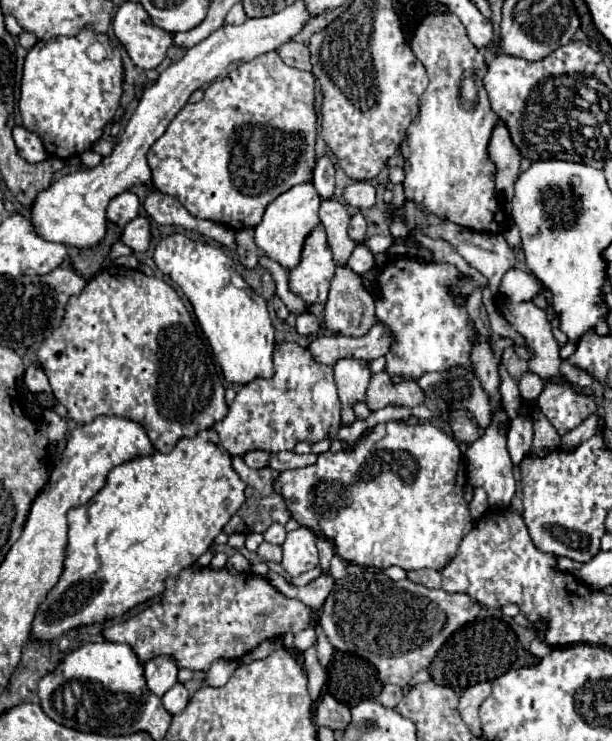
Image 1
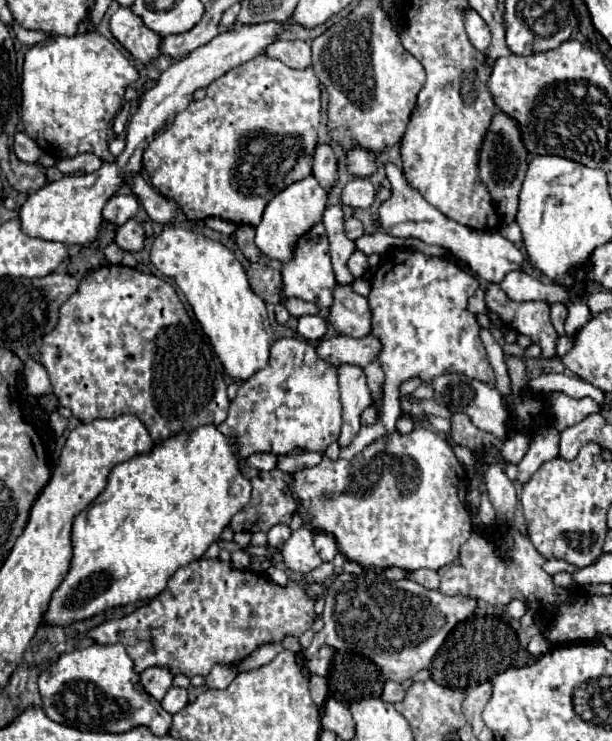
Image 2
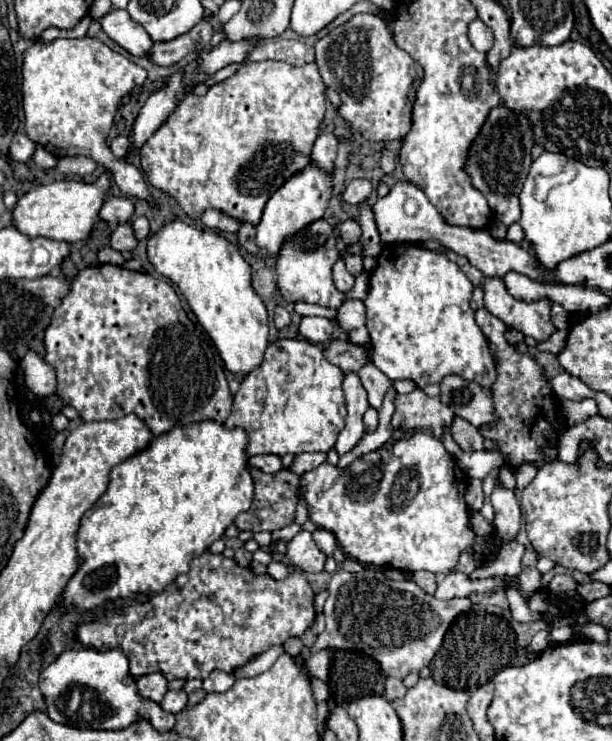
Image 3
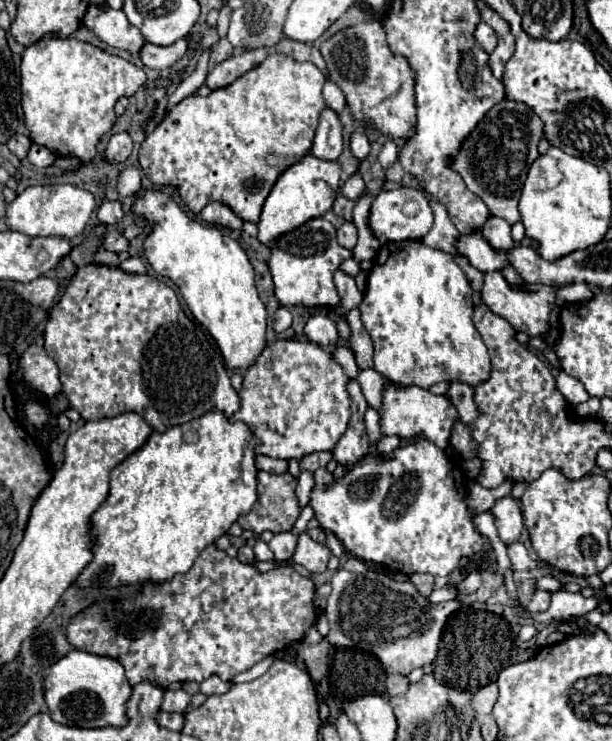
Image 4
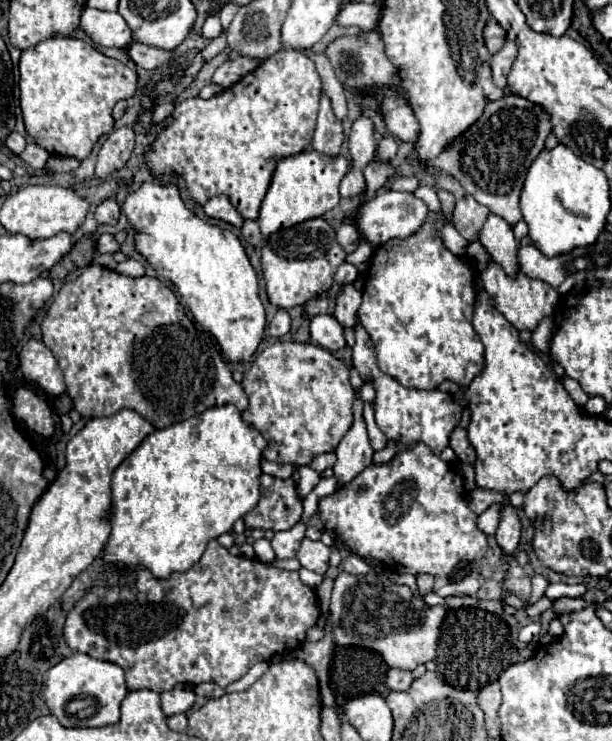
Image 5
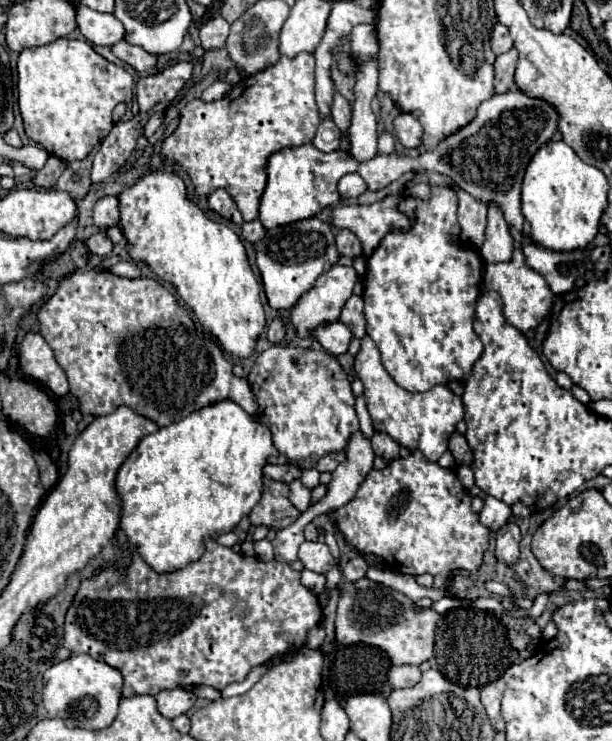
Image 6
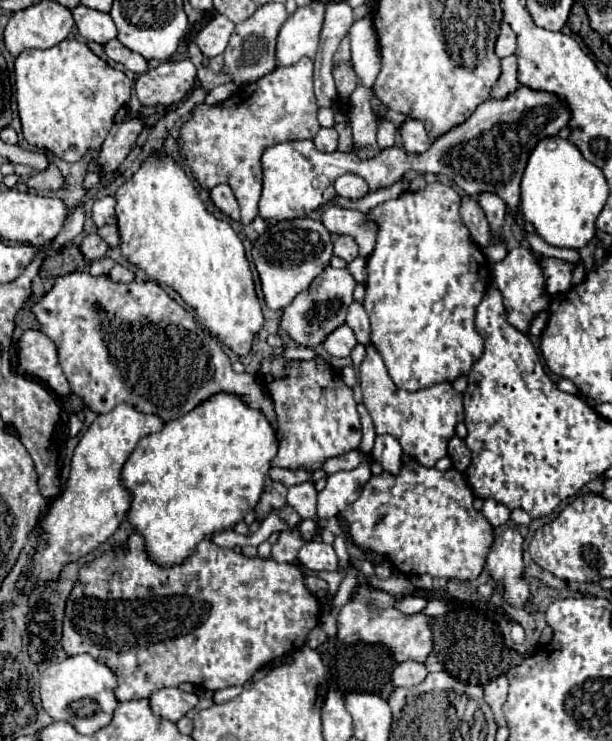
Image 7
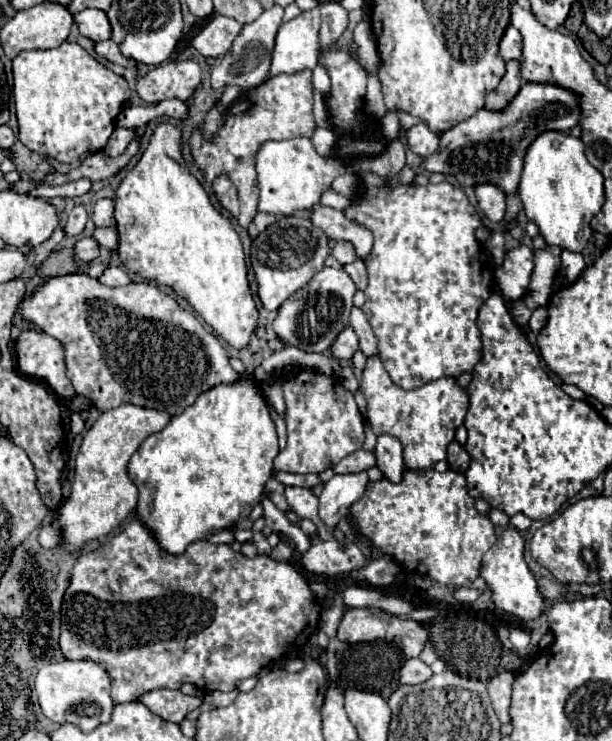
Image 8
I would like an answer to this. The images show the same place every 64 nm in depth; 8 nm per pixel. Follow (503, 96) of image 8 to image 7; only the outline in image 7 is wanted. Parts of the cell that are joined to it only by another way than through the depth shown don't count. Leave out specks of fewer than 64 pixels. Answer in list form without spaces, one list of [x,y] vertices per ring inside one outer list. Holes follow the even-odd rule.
[[[506,56],[500,60],[500,68],[502,68],[502,74],[498,78],[498,82],[494,84],[492,88],[492,98],[502,98],[502,96],[508,96],[510,92],[514,92],[520,84],[518,84],[518,78],[516,78],[516,56]]]

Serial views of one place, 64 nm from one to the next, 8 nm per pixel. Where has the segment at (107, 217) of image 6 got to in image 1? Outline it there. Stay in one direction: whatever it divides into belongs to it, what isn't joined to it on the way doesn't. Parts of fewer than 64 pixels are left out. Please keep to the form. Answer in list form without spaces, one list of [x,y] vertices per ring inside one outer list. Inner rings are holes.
[[[122,192],[110,202],[108,220],[118,226],[126,226],[130,220],[138,216],[138,210],[140,210],[138,196],[134,192]]]

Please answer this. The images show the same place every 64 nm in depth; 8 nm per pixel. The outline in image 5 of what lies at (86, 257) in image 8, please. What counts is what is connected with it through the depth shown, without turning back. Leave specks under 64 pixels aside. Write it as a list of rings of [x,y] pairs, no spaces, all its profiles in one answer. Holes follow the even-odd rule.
[[[102,234],[98,238],[98,242],[96,242],[96,248],[98,248],[98,252],[110,252],[110,254],[114,254],[114,252],[118,252],[120,244],[116,242],[114,234]]]

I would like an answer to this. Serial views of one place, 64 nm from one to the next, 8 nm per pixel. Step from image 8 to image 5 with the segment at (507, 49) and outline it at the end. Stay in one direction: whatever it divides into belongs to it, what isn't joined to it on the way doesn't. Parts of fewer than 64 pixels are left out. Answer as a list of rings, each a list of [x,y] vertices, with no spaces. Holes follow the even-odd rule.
[[[490,20],[484,28],[484,42],[486,42],[486,48],[490,54],[498,52],[498,48],[502,48],[504,44],[504,38],[506,38],[506,32],[502,26],[498,26],[494,20]]]

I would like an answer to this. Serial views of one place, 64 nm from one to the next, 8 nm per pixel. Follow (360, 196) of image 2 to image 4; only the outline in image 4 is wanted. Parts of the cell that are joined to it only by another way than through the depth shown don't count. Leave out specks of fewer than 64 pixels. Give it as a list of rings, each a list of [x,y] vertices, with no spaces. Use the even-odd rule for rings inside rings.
[[[352,174],[352,176],[346,180],[342,192],[344,192],[344,196],[346,196],[348,200],[358,200],[358,198],[366,192],[366,184],[364,184],[364,180],[362,180],[358,174]]]

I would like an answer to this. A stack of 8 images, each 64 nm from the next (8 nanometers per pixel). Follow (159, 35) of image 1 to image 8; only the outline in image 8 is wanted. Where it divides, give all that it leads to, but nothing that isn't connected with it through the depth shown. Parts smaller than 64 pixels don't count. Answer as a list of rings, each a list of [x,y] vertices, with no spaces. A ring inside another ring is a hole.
[[[86,8],[78,14],[74,14],[74,22],[78,24],[80,34],[94,42],[102,42],[112,36],[112,26],[108,22],[108,16],[102,10]]]

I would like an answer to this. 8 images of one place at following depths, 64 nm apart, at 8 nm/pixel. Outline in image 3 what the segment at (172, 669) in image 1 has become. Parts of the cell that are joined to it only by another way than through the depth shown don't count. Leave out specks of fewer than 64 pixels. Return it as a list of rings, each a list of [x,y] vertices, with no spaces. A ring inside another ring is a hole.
[[[160,672],[144,674],[138,678],[138,692],[144,698],[160,702],[164,698],[164,694],[168,692],[168,680]]]

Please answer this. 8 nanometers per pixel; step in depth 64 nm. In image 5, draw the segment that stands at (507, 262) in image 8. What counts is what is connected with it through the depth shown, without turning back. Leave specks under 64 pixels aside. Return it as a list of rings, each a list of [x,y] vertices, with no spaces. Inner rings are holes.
[[[492,262],[484,272],[480,272],[482,278],[482,286],[484,290],[492,296],[492,304],[494,308],[504,314],[504,318],[516,328],[516,330],[534,330],[542,318],[550,316],[558,304],[560,294],[550,288],[550,284],[542,282],[542,280],[530,280],[528,276],[522,276],[522,272],[518,272],[516,276],[506,276],[502,266]]]

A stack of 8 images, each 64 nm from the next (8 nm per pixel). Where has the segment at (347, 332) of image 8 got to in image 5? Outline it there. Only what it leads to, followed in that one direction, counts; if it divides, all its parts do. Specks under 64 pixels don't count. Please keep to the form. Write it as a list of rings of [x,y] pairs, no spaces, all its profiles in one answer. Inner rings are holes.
[[[320,314],[310,320],[310,338],[328,350],[340,350],[346,344],[342,324],[330,314]]]

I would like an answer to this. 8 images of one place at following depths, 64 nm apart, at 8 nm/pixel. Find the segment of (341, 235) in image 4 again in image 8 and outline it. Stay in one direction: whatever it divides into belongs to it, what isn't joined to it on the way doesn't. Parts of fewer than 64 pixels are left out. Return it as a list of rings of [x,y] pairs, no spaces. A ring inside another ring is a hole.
[[[338,240],[338,242],[334,244],[332,256],[334,256],[340,264],[350,264],[350,262],[354,262],[354,260],[358,258],[354,246],[352,246],[350,242],[346,242],[346,240]]]

